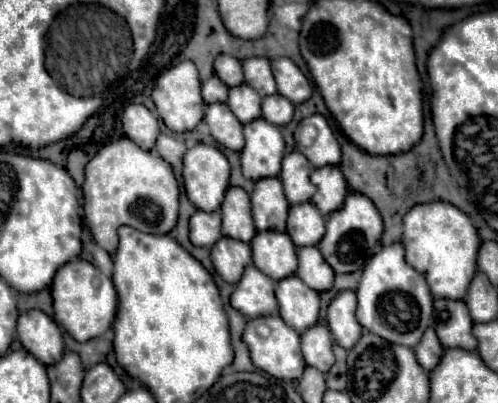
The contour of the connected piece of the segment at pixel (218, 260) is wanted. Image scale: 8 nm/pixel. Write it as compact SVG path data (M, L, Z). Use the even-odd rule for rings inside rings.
M221 238L211 248L211 260L221 278L229 284L237 284L245 266L251 262L249 244L237 242L233 238Z

